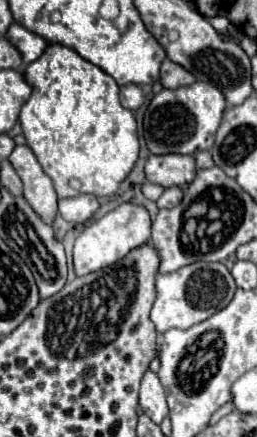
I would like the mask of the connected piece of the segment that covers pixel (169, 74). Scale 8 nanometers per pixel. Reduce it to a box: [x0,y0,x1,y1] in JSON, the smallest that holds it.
[161,59,195,89]

